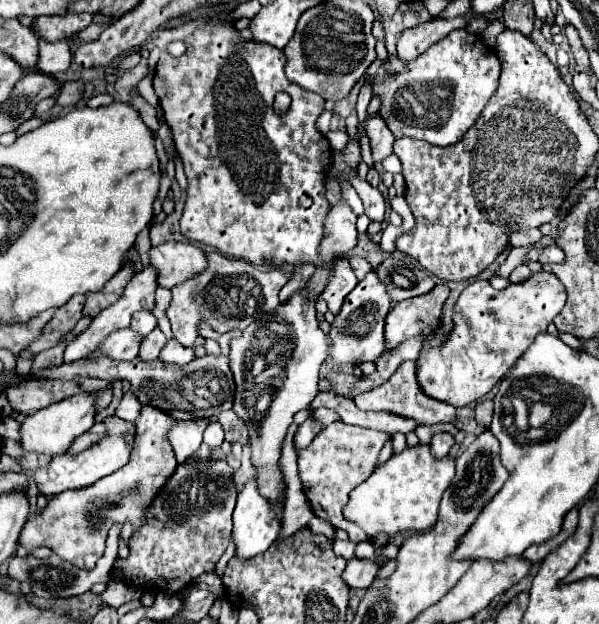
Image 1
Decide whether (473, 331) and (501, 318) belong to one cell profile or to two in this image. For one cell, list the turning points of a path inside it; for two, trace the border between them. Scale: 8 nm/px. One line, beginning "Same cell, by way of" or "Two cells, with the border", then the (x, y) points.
Same cell, by way of (507, 321)

